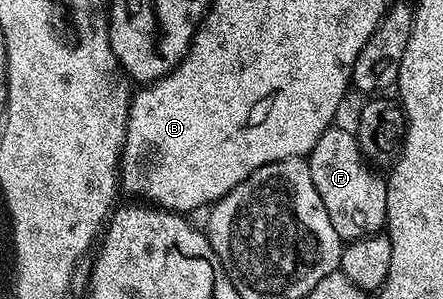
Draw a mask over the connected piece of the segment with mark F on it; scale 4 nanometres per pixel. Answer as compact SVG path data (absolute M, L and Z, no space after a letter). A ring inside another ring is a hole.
M331 125L316 141L310 151L308 162L312 173L312 185L328 209L332 229L344 241L362 239L365 235L377 235L386 226L386 179L378 176L363 155L358 136L346 127Z

